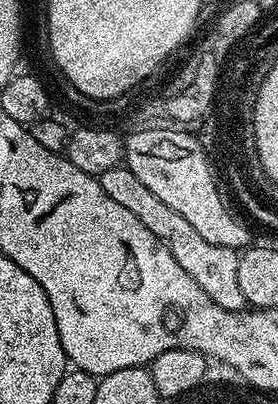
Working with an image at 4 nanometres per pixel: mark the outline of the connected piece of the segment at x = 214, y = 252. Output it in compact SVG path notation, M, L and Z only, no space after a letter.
M125 166L110 168L101 173L97 179L101 190L105 190L105 194L113 198L113 202L125 206L125 210L141 218L141 222L145 222L145 226L153 230L153 234L166 244L173 258L181 262L185 274L189 274L189 278L193 278L197 286L201 286L201 290L209 294L214 304L234 312L242 312L248 307L245 294L241 294L241 285L237 283L239 252L236 249L213 246L213 242L201 238L201 234L197 234L197 230L193 230L193 226L189 226L189 222L185 222L185 218L181 218L177 210L165 206L165 202L161 202L161 198L157 198L157 194L153 194L153 190L149 190L149 186L145 186L145 182L141 182L141 178L133 174L133 170Z

